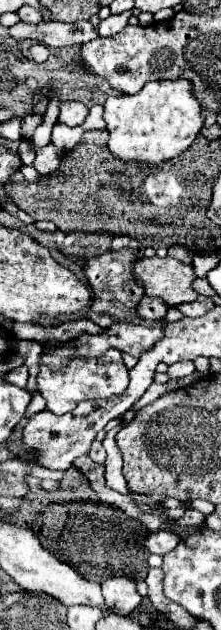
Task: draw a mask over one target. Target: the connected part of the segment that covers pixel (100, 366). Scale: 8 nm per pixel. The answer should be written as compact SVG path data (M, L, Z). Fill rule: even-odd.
M107 351L101 357L87 357L87 359L77 359L77 363L71 363L63 373L55 373L41 365L39 375L37 375L37 387L47 401L47 409L55 415L69 413L75 409L81 401L87 399L101 399L101 397L111 397L123 393L129 383L129 369L123 363L123 357L119 351Z

